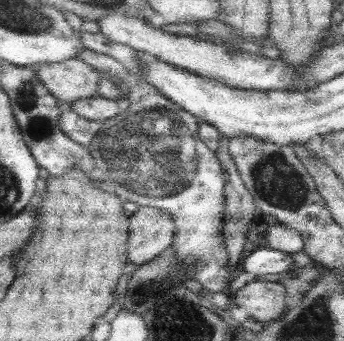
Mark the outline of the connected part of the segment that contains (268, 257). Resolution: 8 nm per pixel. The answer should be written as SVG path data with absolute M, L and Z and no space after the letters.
M260 247L252 251L246 261L242 264L242 272L254 273L254 275L276 275L284 273L292 267L293 259L291 254L275 251L269 248Z

